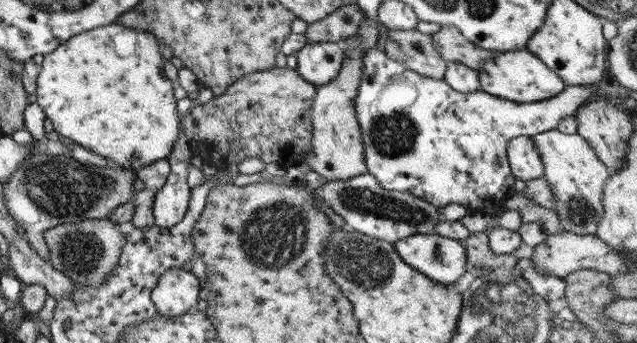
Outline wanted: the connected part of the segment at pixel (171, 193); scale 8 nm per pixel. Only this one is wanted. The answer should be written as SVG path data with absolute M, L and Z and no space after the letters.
M181 126L177 134L177 140L173 144L170 155L166 158L170 165L170 172L162 187L154 194L152 202L152 217L157 227L169 228L183 219L188 208L189 187L187 186L187 161L191 157L188 141L183 136Z

